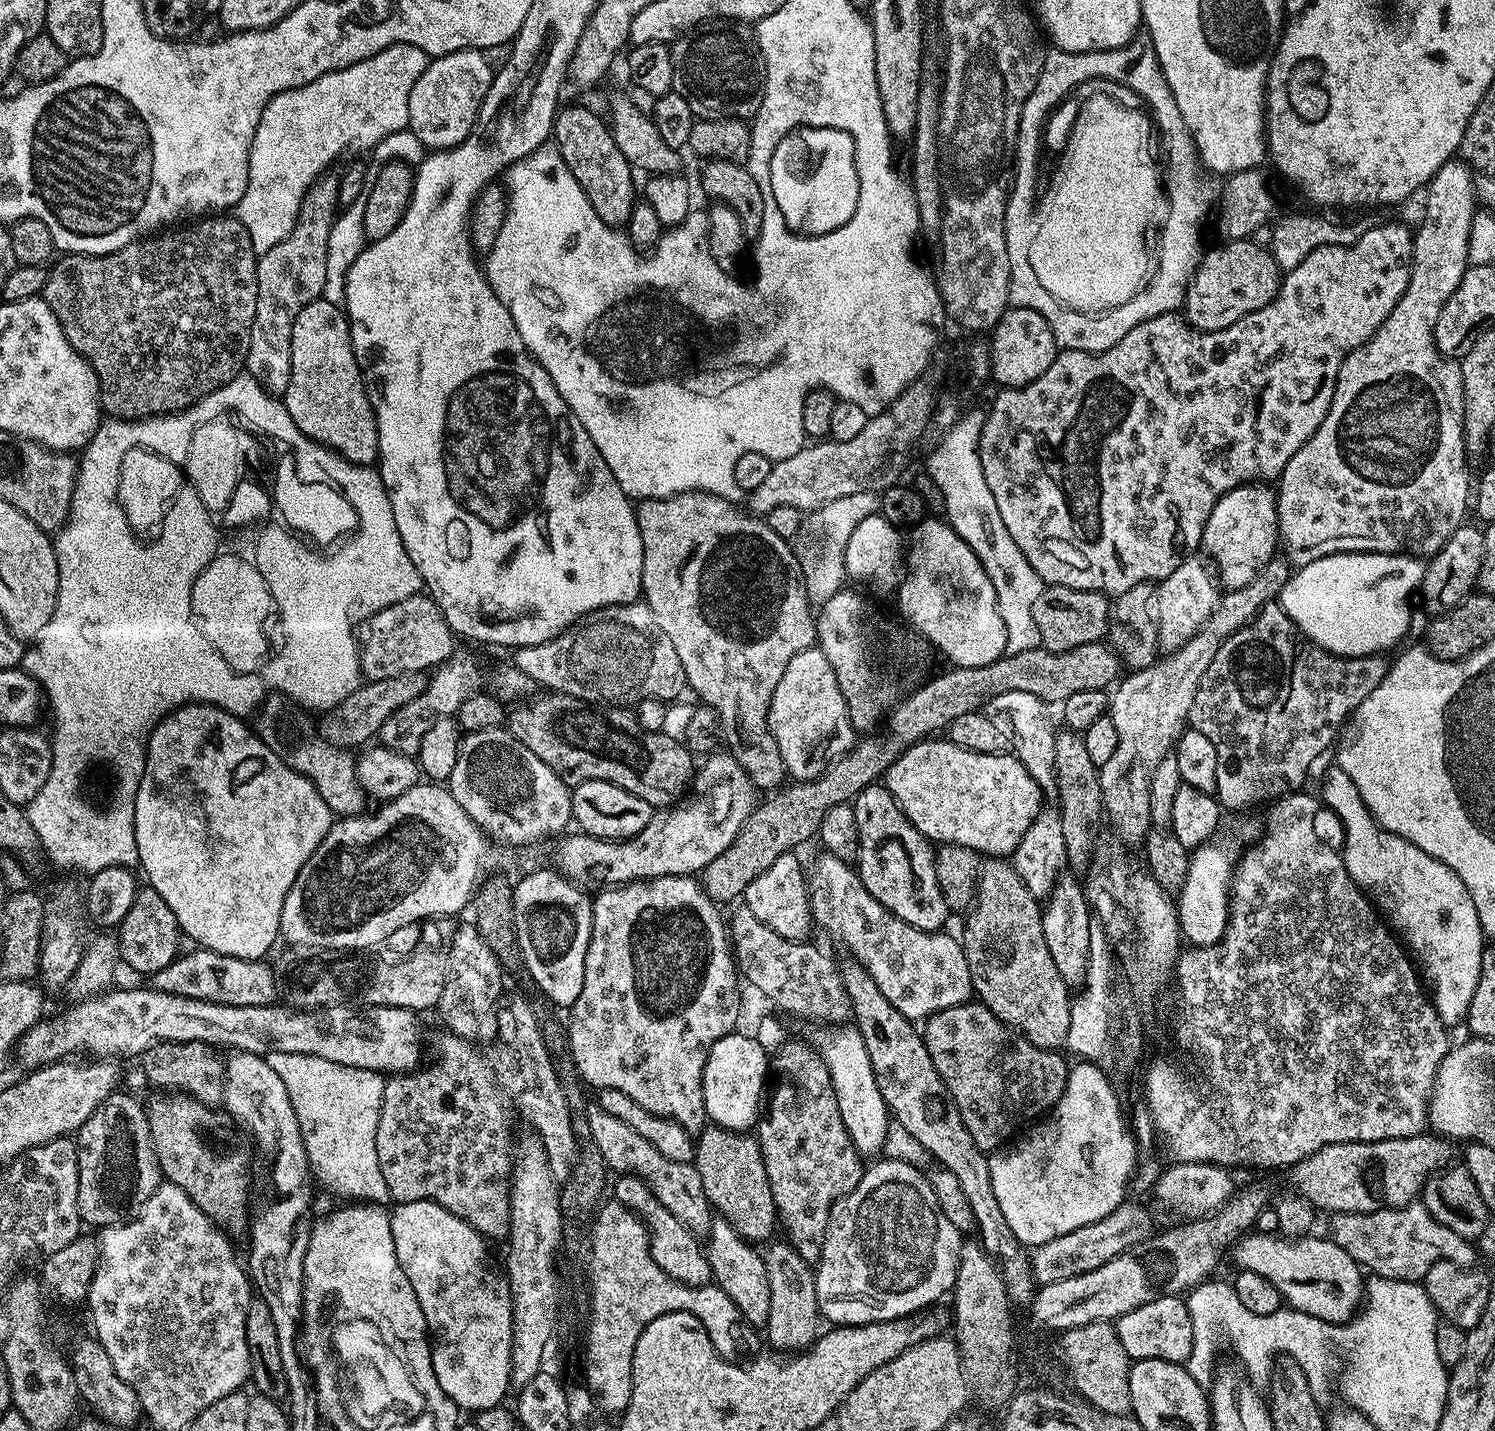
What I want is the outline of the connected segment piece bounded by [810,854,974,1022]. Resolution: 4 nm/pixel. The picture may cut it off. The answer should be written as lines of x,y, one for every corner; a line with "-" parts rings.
824,854
816,864
816,873
810,876
810,895
812,906
817,917
825,916
832,928
840,931
840,936
852,952
851,955
862,967
878,982
878,990
886,994
890,1006
894,1006
907,1020
923,1022
928,1017
947,1008
959,1004
967,1004
973,999
972,979
970,966
966,962
963,943
952,936
947,936
947,931
927,932
918,930
902,918
898,918
890,910
886,910
866,890
860,881
860,873
855,867
838,858

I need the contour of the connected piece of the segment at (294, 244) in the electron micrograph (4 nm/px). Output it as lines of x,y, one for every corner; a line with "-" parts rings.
327,170
306,190
302,204
298,210
298,218
294,230
278,242
278,246
270,246
270,250
259,253
256,262
258,274
258,306
254,314
254,322
250,330
250,346
244,359
247,375
254,377
266,391
274,397
280,398
292,386
292,335
294,322
298,314
310,302
321,299
326,286
326,250
330,242
332,222
337,215
337,204
340,198
341,173

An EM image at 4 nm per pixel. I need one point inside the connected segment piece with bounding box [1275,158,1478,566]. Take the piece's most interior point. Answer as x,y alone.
1385,470

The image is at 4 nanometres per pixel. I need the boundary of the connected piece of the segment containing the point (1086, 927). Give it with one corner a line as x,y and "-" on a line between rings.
1061,875
1056,882
1056,891
1042,910
1042,934
1046,934
1050,958
1054,958
1054,966
1058,966
1058,974
1062,974
1062,982
1066,982
1069,990
1083,989
1086,984
1090,958
1090,926
1093,922
1094,912
1085,895
1085,885
1075,875

